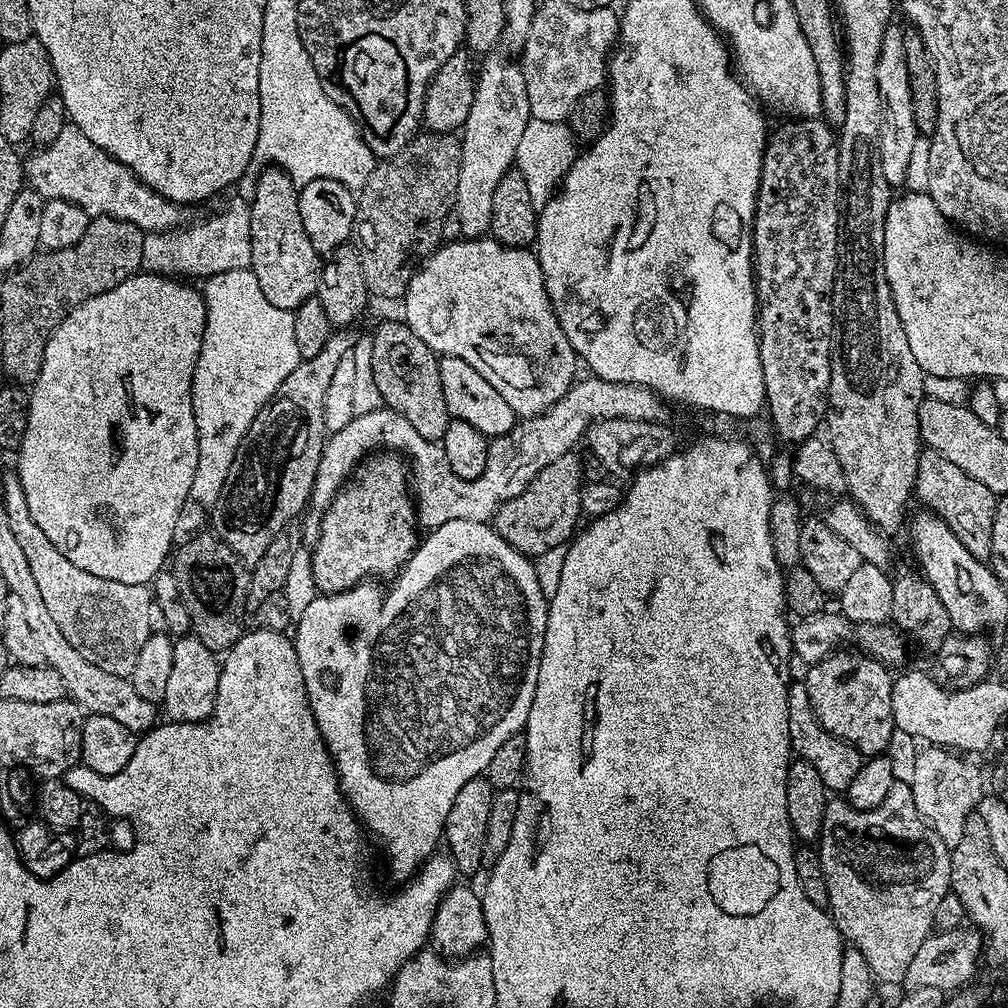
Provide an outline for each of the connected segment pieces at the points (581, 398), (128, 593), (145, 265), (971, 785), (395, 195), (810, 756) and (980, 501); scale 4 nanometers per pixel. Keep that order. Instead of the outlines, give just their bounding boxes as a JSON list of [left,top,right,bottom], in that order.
[[303,374,665,533],[2,470,154,677],[141,200,253,278],[912,746,986,845],[354,131,462,301],[788,682,866,793],[914,447,996,562]]

